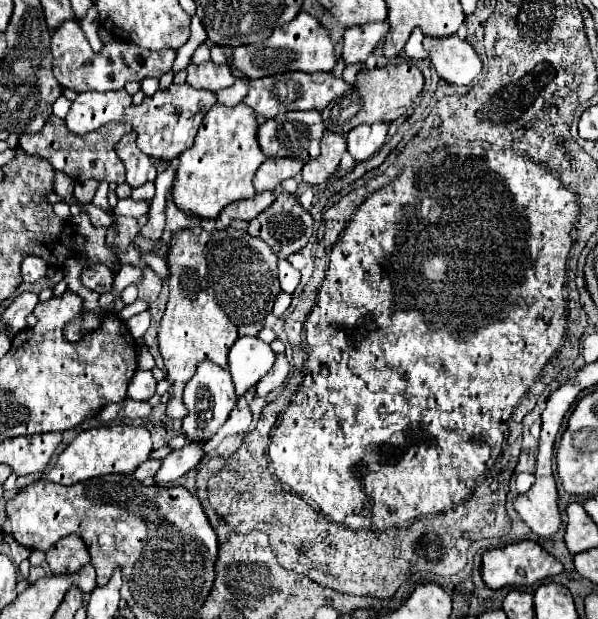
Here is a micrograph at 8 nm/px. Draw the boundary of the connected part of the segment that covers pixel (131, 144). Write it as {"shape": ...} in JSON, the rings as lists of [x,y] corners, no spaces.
{"shape":[[[130,131],[126,133],[126,137],[122,137],[118,141],[118,145],[114,147],[116,155],[120,157],[120,161],[126,167],[126,183],[136,189],[148,181],[154,181],[158,173],[162,173],[166,169],[164,161],[152,159],[148,155],[144,155],[138,145],[136,145],[136,133]]]}

